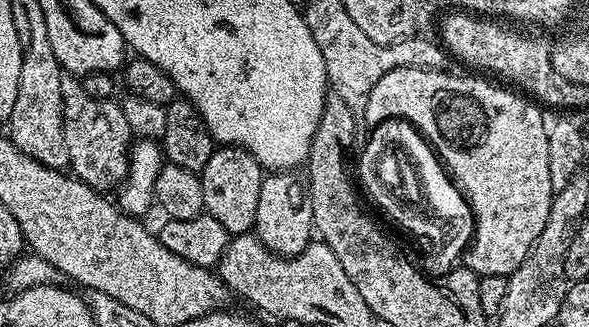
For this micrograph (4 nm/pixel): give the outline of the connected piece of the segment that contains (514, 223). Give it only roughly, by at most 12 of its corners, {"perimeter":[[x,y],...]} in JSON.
{"perimeter":[[398,67],[404,119],[470,203],[465,266],[509,276],[549,218],[548,124],[471,73]]}

